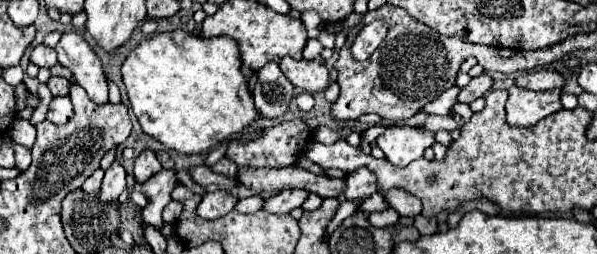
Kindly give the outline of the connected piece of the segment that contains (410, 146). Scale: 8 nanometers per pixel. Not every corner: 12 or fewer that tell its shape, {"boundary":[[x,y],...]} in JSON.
{"boundary":[[395,124],[377,146],[397,167],[423,156],[433,134]]}

